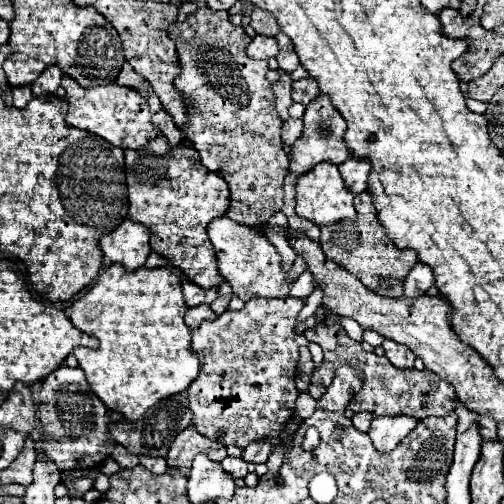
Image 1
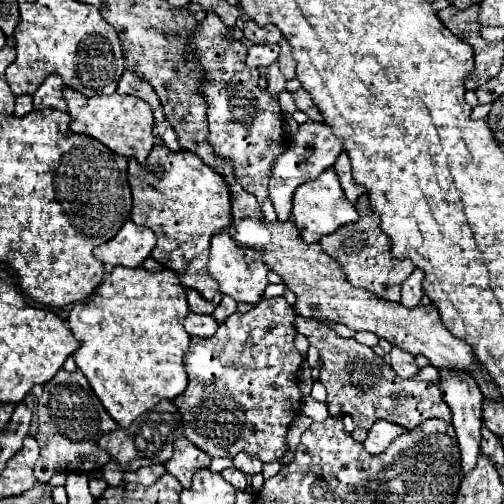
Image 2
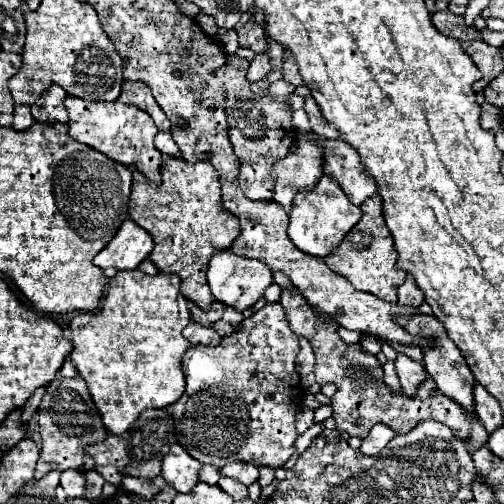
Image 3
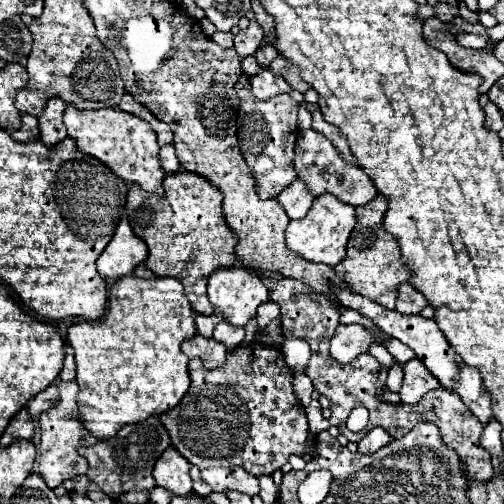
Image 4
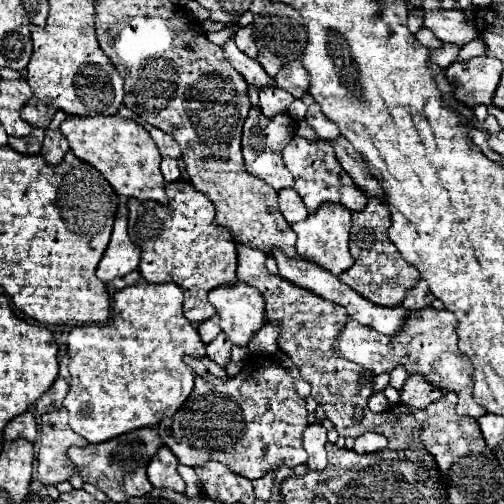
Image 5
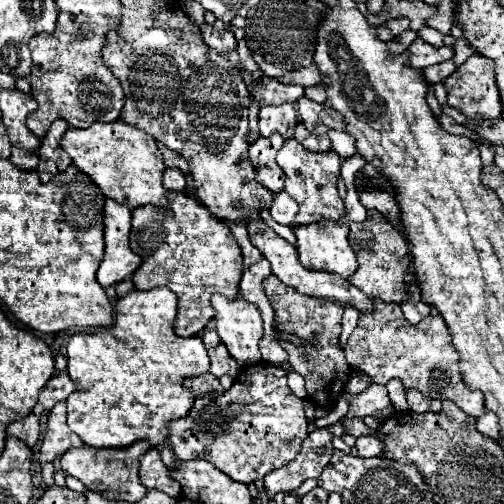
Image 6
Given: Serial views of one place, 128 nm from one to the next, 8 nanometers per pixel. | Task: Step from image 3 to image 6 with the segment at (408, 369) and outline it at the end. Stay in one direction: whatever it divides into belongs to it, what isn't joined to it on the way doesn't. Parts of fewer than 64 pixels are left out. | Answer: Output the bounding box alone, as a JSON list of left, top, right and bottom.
[406,390,442,414]

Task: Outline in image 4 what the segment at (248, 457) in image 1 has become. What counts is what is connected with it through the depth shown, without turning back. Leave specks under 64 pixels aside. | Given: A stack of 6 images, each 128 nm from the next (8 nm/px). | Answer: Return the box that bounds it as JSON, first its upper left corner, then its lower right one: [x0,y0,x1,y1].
[200,468,258,496]

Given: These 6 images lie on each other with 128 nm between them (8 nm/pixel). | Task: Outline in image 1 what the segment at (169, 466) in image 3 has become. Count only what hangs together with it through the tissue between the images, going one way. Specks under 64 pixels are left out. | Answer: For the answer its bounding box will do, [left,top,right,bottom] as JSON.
[166,426,226,478]

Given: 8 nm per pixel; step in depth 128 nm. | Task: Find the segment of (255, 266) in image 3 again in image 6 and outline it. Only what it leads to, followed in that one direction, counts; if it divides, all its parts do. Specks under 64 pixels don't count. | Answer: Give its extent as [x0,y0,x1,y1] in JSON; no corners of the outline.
[212,294,264,368]

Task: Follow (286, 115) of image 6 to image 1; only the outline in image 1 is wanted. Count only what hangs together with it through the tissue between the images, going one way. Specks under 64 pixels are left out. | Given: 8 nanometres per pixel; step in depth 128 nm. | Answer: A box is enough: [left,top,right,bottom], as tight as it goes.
[246,36,278,60]

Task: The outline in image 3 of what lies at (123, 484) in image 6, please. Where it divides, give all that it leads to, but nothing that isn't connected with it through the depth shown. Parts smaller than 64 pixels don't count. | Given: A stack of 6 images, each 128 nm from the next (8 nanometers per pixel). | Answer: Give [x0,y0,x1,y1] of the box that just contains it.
[86,410,176,486]

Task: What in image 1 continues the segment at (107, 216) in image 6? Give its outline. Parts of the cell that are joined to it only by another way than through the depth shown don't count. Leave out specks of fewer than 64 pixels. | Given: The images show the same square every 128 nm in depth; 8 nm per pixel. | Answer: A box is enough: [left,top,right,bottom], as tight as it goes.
[98,220,150,270]

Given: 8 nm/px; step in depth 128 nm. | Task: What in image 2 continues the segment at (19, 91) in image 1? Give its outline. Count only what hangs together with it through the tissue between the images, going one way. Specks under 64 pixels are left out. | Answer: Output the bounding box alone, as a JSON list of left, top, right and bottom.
[14,96,32,116]

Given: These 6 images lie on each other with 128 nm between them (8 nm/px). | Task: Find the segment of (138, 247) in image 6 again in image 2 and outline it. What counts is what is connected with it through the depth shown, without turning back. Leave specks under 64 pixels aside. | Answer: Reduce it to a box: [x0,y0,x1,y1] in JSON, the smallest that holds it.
[128,146,232,302]

